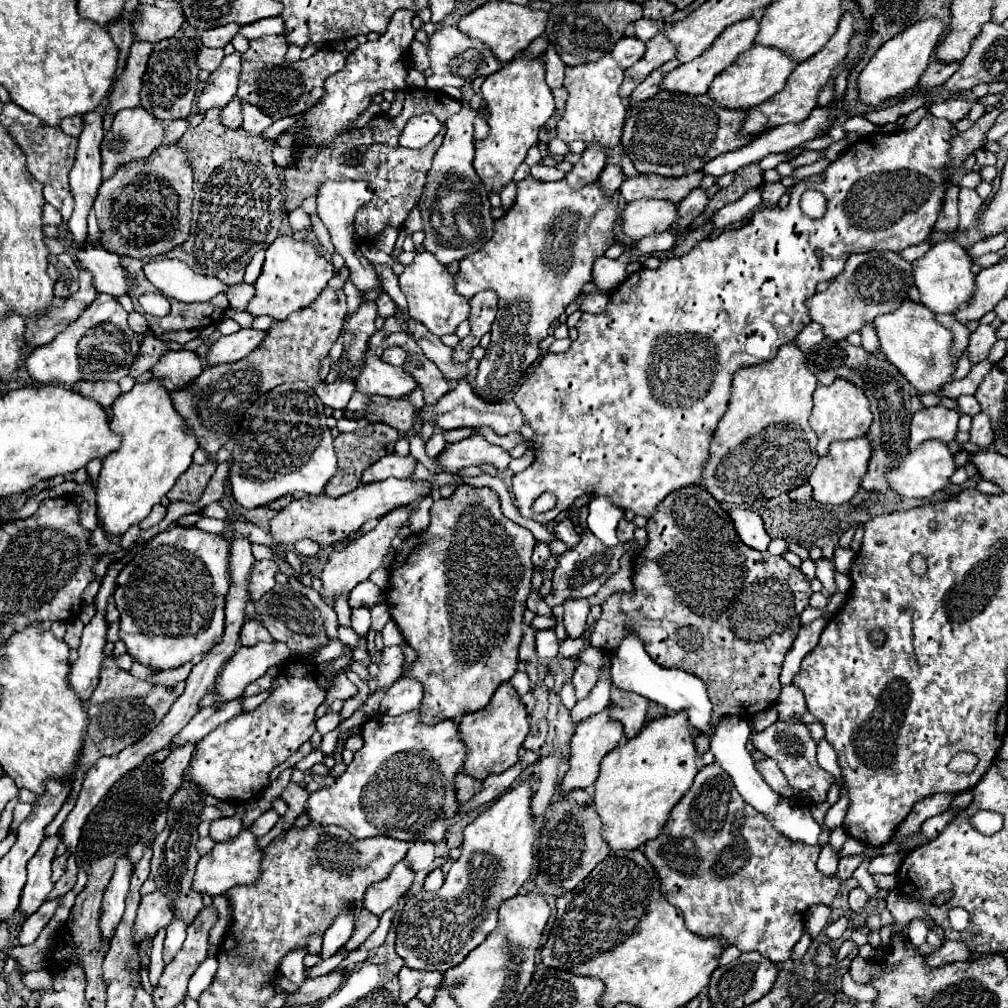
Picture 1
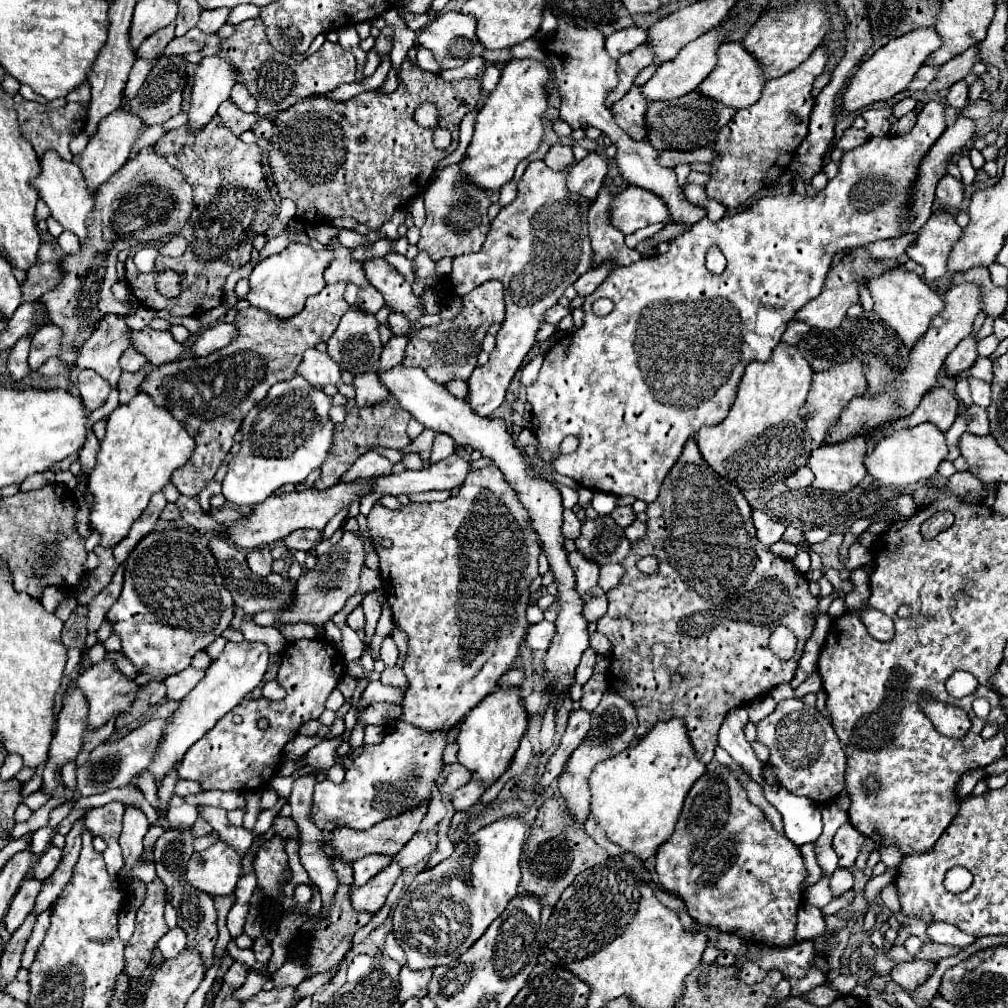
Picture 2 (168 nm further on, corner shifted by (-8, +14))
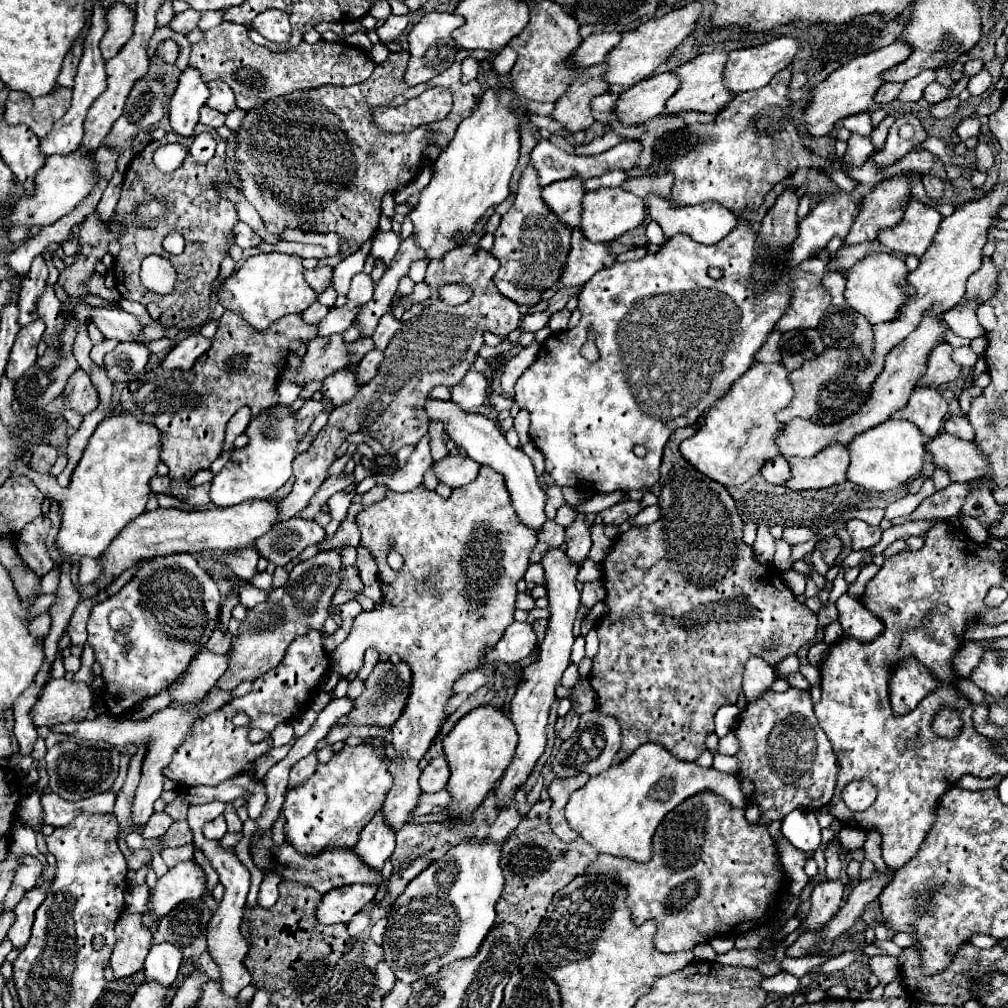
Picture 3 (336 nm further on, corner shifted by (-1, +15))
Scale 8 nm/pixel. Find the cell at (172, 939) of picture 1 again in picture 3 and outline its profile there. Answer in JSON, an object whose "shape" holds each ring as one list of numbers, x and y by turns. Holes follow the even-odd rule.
{"shape":[[160,943,154,945,146,957,144,963,144,981,156,981,164,987,172,985,172,981,176,979,178,967,182,963,182,953,176,945,172,943]]}

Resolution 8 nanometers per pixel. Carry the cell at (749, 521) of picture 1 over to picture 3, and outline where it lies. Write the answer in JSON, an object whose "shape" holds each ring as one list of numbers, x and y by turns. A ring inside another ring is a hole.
{"shape":[[758,525,758,537,754,541,754,555,762,565,772,565,774,559,774,537,770,535,768,527]]}

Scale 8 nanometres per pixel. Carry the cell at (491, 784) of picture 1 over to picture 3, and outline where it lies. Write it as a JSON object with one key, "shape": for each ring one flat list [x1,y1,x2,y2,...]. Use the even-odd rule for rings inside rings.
{"shape":[[442,789,440,793,422,793,414,811,410,813,410,817,418,817,418,815,428,815,432,811,432,807,446,807,450,801,448,793]]}

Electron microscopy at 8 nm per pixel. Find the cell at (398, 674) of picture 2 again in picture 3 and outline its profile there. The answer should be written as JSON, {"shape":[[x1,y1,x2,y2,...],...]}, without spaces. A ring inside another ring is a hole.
{"shape":[[378,663,376,669,370,673,370,677,364,681,364,691,354,699,354,707,350,713,338,719,338,725,378,725,384,729,390,729,400,713,404,711,404,705,408,701,412,685,412,671,406,663]]}

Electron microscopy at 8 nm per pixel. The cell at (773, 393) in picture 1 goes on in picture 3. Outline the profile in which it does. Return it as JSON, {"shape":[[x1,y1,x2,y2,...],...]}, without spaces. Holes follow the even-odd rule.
{"shape":[[752,365,748,373,734,381,732,389,704,417,700,431,680,443,684,459,724,487,742,485,760,473,760,465,768,457,776,457,776,433,784,427,776,421,776,411,790,405,794,393,788,385,788,371,780,365]]}

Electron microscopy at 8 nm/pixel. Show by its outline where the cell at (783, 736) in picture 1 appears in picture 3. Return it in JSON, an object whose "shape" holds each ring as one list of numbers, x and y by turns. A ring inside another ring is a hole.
{"shape":[[788,687,786,691,768,691,758,701,748,703,746,709,740,713,736,725,736,737,740,741,740,751,734,755,740,763,738,767,738,781,744,793,746,805,756,805,760,809,758,825,770,825,772,821,782,821,794,809,820,809,830,803,834,785,836,785,836,757,832,753,832,745,816,721,814,715,814,701,810,691,800,691]]}

